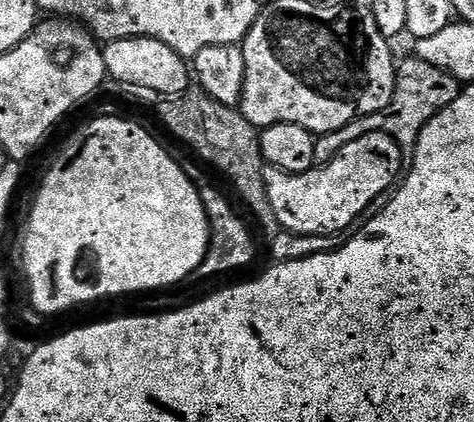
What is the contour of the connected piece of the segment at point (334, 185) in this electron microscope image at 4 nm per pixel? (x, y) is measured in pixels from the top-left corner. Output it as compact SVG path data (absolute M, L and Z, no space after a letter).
M376 130L370 134L351 140L338 154L328 159L326 166L314 165L312 170L302 174L283 172L274 166L266 166L263 180L267 188L267 200L271 200L271 208L279 220L281 229L290 230L303 236L331 236L345 234L348 226L380 196L384 190L389 190L398 181L397 173L401 170L403 155L399 144L391 136Z

